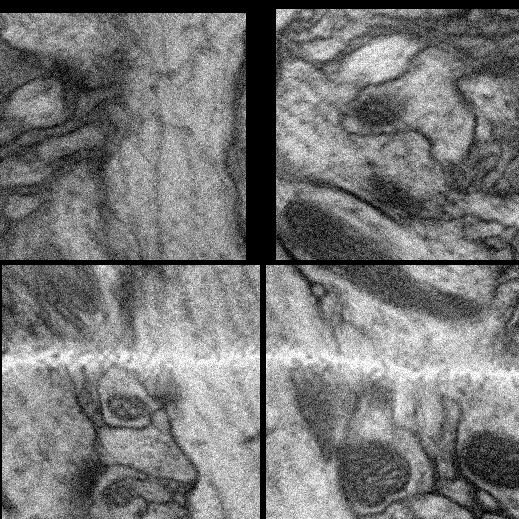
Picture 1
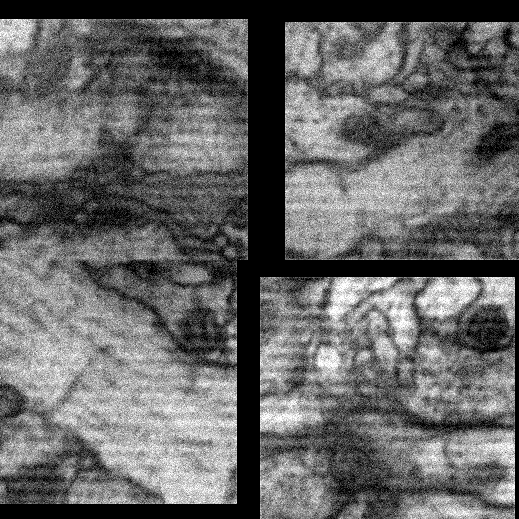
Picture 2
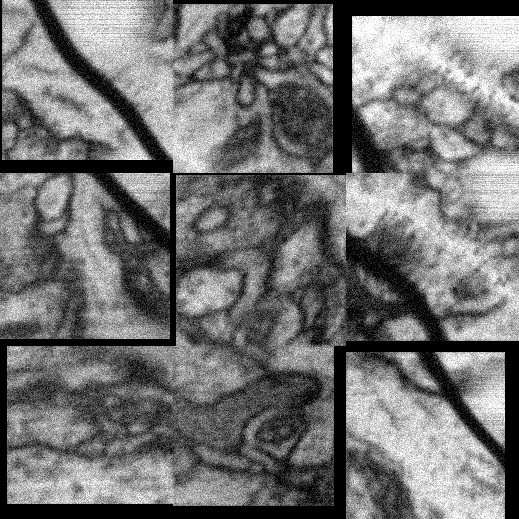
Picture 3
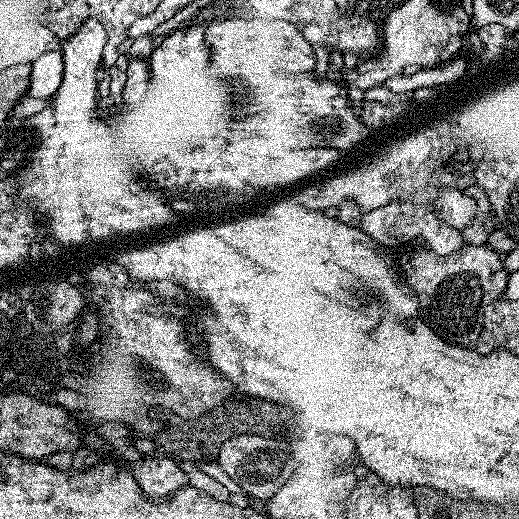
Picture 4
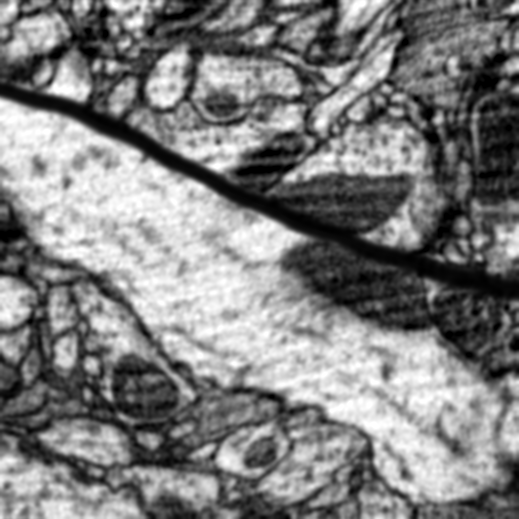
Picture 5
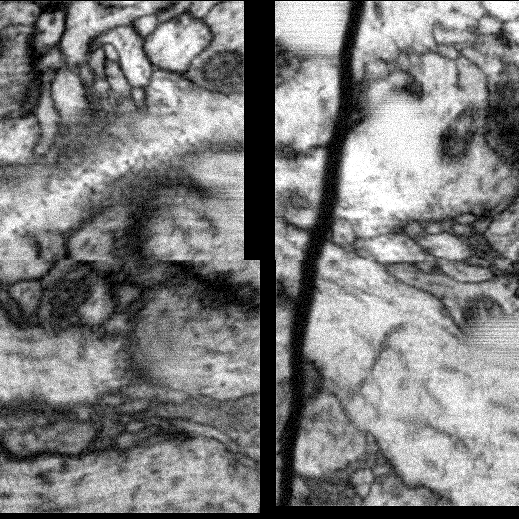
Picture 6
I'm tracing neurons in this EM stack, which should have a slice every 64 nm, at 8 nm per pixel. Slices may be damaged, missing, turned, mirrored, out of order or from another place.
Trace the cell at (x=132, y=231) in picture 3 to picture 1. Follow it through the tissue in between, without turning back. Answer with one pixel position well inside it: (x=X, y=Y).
(x=323, y=29)

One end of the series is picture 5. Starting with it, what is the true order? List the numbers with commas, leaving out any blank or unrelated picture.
5, 1, 4, 3, 6, 2

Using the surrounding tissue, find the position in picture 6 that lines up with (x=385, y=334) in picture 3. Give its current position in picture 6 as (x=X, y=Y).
(x=218, y=173)

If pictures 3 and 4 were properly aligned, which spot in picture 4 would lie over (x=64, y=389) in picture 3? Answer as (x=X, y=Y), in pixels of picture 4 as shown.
(x=30, y=383)

